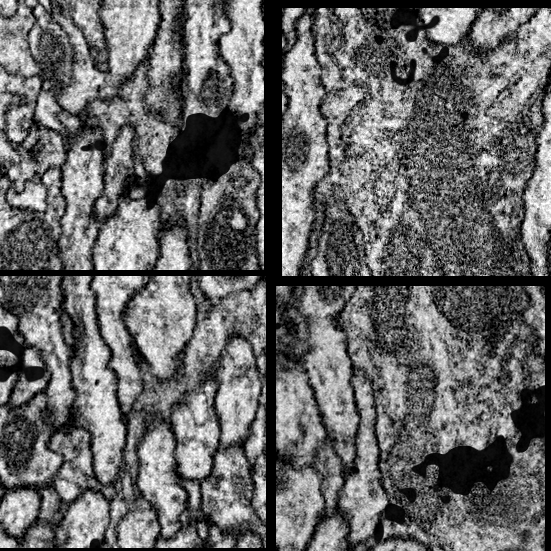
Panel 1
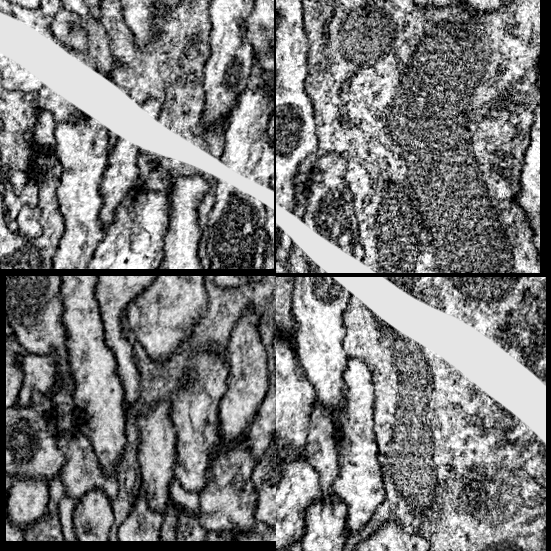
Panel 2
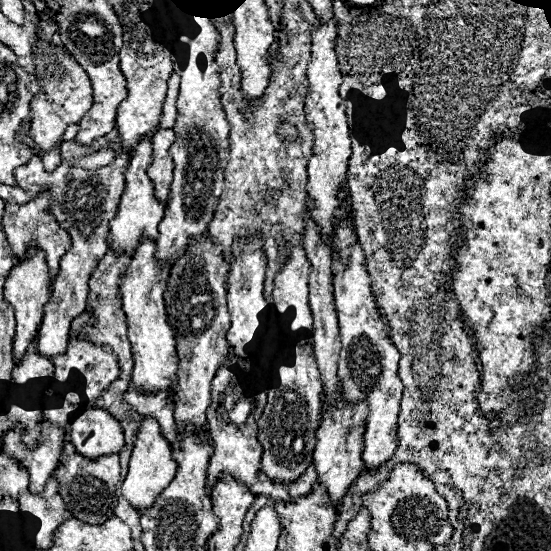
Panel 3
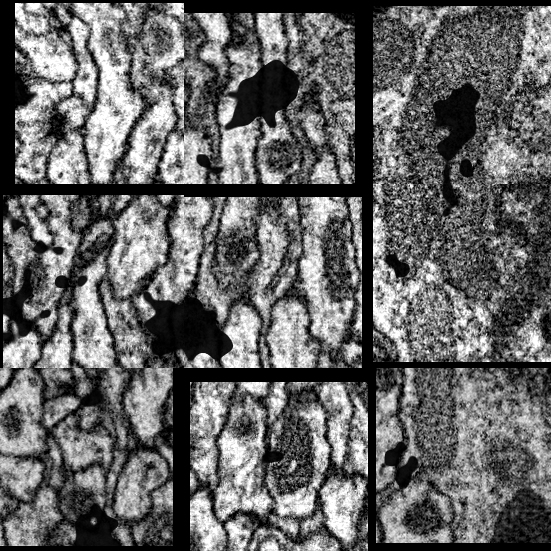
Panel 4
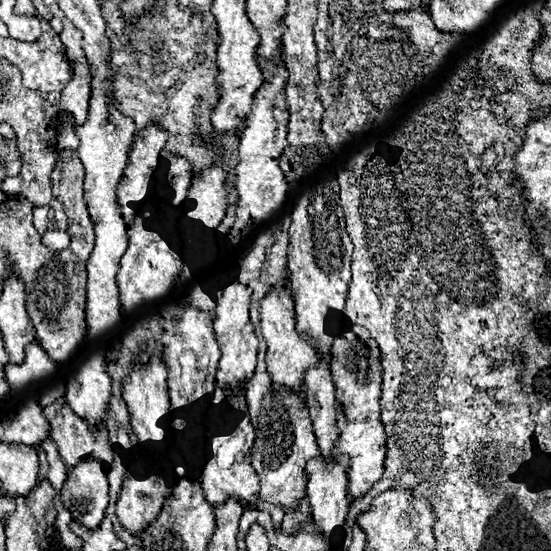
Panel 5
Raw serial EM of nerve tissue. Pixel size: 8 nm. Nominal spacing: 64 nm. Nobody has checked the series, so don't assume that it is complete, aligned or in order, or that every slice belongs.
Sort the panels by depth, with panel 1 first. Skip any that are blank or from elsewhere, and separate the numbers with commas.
1, 2, 5, 4, 3

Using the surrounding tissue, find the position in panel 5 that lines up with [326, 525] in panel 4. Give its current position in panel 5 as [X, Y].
[311, 499]

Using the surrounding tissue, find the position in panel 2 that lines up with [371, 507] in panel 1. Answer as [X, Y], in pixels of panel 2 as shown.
[367, 505]

